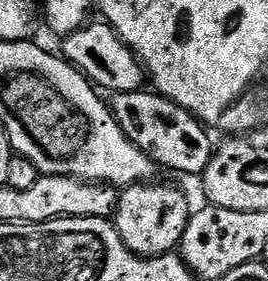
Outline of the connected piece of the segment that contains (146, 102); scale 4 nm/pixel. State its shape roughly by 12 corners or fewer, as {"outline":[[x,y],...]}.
{"outline":[[152,90],[115,95],[125,135],[159,167],[203,175],[214,143]]}

